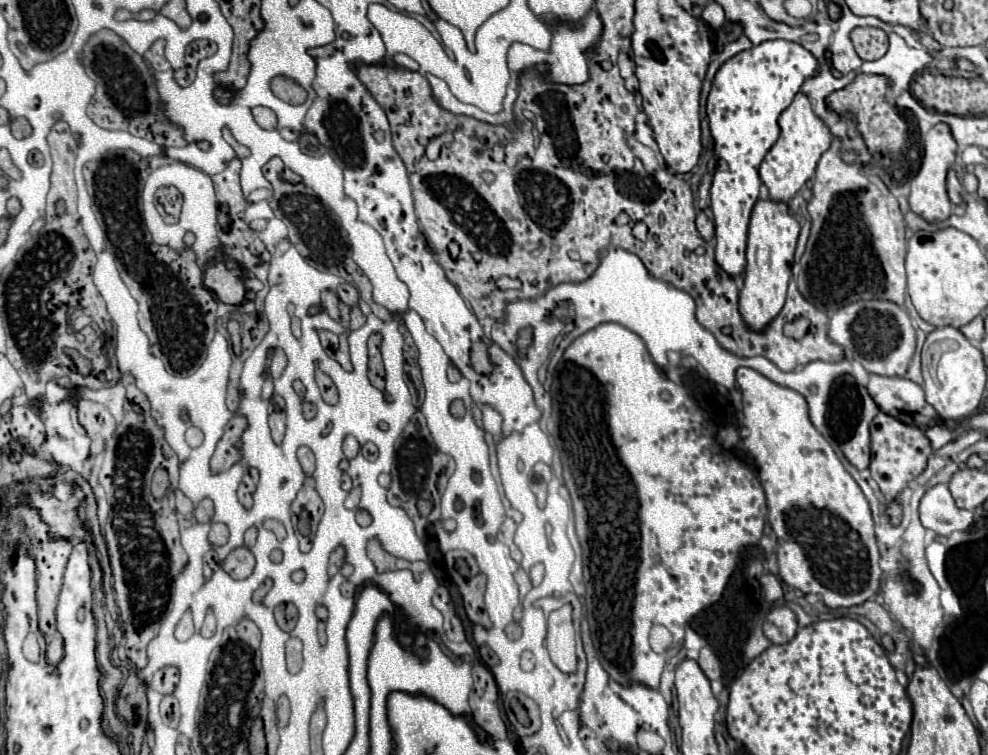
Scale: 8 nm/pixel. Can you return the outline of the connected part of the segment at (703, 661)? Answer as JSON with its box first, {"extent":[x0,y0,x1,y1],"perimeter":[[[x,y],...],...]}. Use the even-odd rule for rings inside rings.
{"extent":[697,646,721,680],"perimeter":[[[705,646],[705,648],[701,650],[697,662],[699,662],[701,670],[705,672],[705,676],[707,676],[709,680],[721,678],[721,662],[719,662],[719,658],[715,656],[715,652],[713,652],[711,646]]]}

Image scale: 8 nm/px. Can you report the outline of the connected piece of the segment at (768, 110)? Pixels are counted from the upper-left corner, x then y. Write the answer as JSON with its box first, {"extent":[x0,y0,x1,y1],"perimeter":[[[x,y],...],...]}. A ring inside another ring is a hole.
{"extent":[707,40,819,276],"perimeter":[[[769,40],[759,46],[753,46],[751,50],[743,50],[731,60],[727,60],[715,74],[713,86],[707,98],[707,118],[711,128],[711,138],[715,142],[713,152],[717,156],[717,168],[711,182],[711,210],[713,210],[713,222],[715,222],[715,260],[717,264],[731,276],[739,276],[745,270],[745,242],[747,242],[747,226],[751,210],[759,198],[759,164],[769,152],[769,148],[779,138],[779,114],[793,102],[793,96],[801,90],[801,84],[805,78],[813,76],[819,70],[819,64],[811,52],[807,52],[797,42],[785,42],[785,40]]]}

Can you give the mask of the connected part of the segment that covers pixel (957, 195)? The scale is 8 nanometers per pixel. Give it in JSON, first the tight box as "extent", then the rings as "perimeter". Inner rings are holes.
{"extent":[947,170,965,206],"perimeter":[[[949,170],[949,178],[947,178],[947,192],[949,192],[949,200],[951,200],[955,206],[965,204],[965,200],[963,200],[963,186],[961,186],[961,182],[957,180],[957,176],[955,176],[955,172],[953,172],[953,170]]]}

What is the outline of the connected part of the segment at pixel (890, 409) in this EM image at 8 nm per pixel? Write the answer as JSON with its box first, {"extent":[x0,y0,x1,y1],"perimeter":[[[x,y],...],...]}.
{"extent":[867,374,941,430],"perimeter":[[[871,374],[867,388],[881,412],[905,424],[917,426],[921,430],[941,424],[937,410],[933,410],[933,406],[929,406],[925,400],[923,388],[907,378],[887,378]]]}

